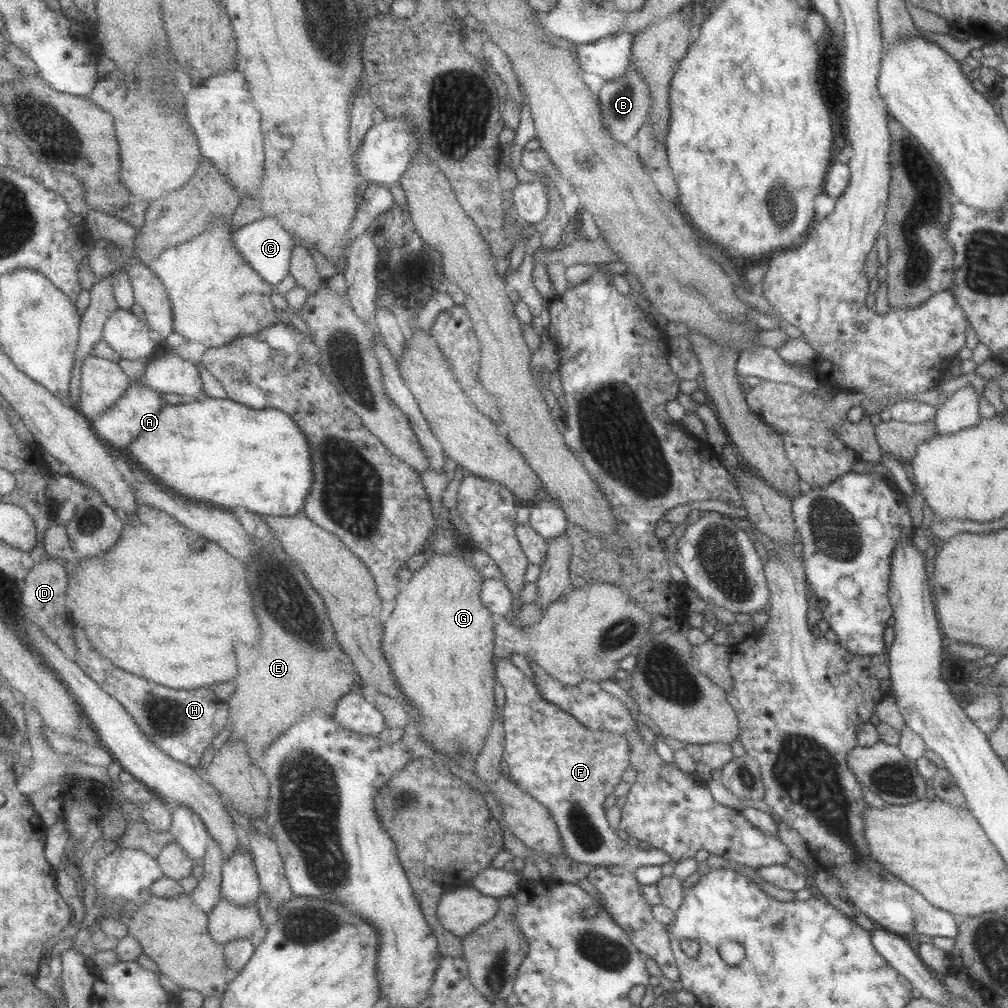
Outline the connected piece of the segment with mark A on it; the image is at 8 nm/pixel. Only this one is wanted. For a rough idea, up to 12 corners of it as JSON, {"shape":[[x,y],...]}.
{"shape":[[134,381],[94,420],[189,500],[296,516],[315,484],[290,414]]}

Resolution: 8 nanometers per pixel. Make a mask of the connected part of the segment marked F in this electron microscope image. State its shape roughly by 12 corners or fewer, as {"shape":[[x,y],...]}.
{"shape":[[497,656],[506,770],[550,808],[567,855],[630,869],[603,803],[631,762],[627,736],[584,726]]}

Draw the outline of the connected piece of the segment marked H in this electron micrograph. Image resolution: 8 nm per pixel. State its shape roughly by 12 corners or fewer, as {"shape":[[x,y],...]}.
{"shape":[[74,625],[76,662],[175,760],[200,767],[228,728],[214,690],[128,672]]}

